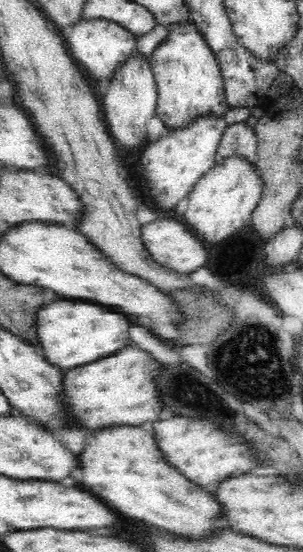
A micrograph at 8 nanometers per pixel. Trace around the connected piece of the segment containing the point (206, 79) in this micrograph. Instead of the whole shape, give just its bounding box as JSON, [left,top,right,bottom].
[152,21,229,128]

